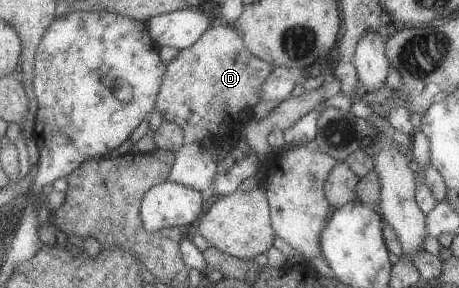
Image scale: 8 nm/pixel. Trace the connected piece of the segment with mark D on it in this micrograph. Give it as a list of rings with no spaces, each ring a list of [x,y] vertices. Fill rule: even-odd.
[[[223,21],[210,24],[201,37],[197,38],[197,41],[179,50],[177,57],[166,66],[154,107],[162,115],[163,120],[172,121],[182,129],[185,144],[200,143],[207,135],[213,141],[215,135],[219,133],[218,125],[226,125],[230,134],[237,131],[241,125],[237,120],[239,111],[244,107],[251,108],[258,102],[258,89],[272,69],[273,66],[255,57],[245,47],[241,36],[231,24]]]

